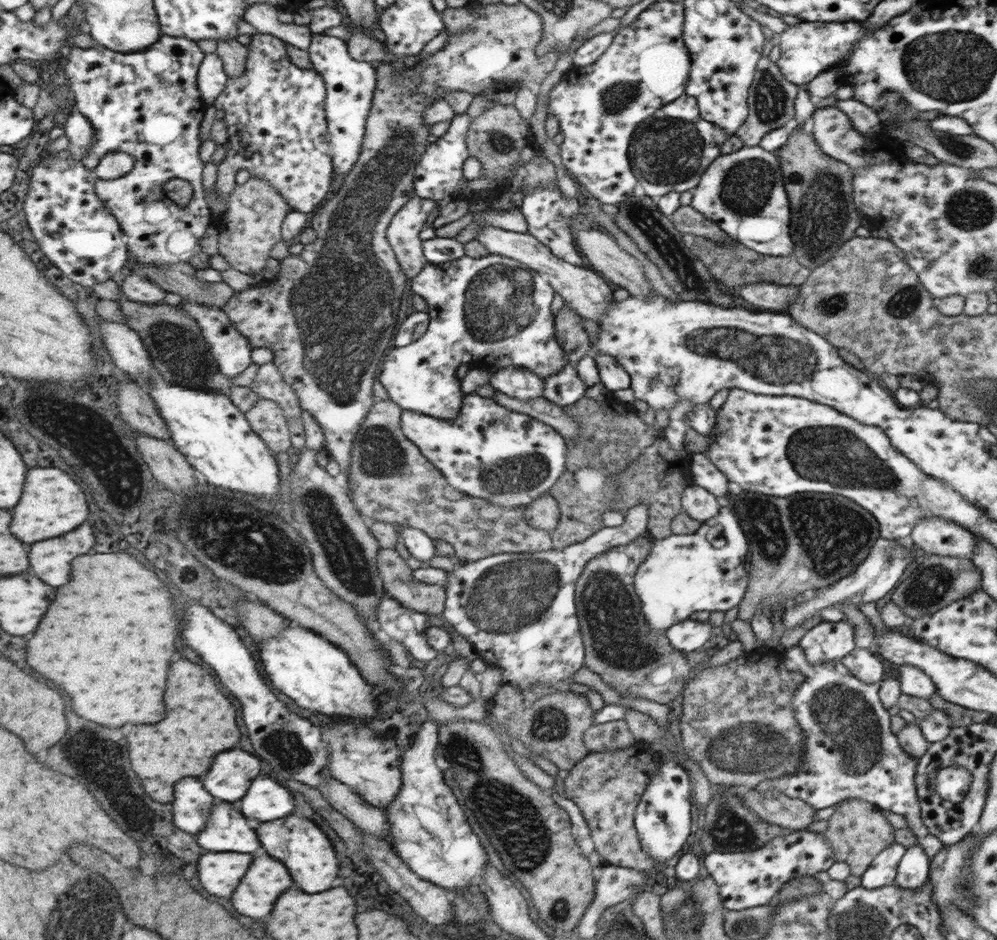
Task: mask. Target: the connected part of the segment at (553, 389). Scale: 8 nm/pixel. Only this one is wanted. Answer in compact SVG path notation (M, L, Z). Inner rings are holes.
M566 362L566 366L558 374L548 376L542 381L545 385L544 397L563 408L578 402L587 390L586 383L580 379L569 362Z

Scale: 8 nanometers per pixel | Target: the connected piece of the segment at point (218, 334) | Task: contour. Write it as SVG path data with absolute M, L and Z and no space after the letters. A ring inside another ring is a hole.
M171 294L171 299L169 303L175 303L176 306L186 309L192 313L192 317L196 317L204 329L204 335L208 337L208 341L212 343L212 353L214 357L218 359L220 363L220 369L222 372L226 373L229 377L236 378L240 376L244 370L248 370L252 364L254 364L254 346L250 342L250 339L244 335L240 328L236 327L235 321L231 319L231 316L220 308L210 308L210 306L204 306L204 304L196 304L196 302L190 302L186 300L184 296L179 296L178 294Z

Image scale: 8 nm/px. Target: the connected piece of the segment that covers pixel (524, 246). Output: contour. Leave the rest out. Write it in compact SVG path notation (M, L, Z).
M488 226L488 228L476 231L478 231L478 236L475 240L485 245L485 248L489 251L488 254L506 256L536 269L536 272L542 272L552 284L552 288L556 289L556 294L562 296L564 304L570 305L581 317L598 321L604 316L604 312L608 312L610 304L614 302L614 290L608 286L602 275L592 268L585 269L558 258L530 233L512 232L496 226Z

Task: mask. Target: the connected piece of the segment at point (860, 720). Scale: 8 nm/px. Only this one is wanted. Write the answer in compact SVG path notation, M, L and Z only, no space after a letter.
M800 646L786 650L785 665L790 671L800 671L804 676L803 682L792 694L792 707L794 707L795 718L806 735L804 738L806 762L802 770L798 770L796 774L784 776L782 780L766 780L754 789L786 793L790 797L807 801L816 811L836 805L847 798L862 799L880 805L884 810L902 814L908 828L916 835L918 844L925 850L926 856L930 859L934 857L942 849L943 844L923 823L918 784L915 782L919 759L910 756L899 743L898 736L890 730L890 714L880 704L878 686L868 686L868 683L852 675L841 660L811 664Z

